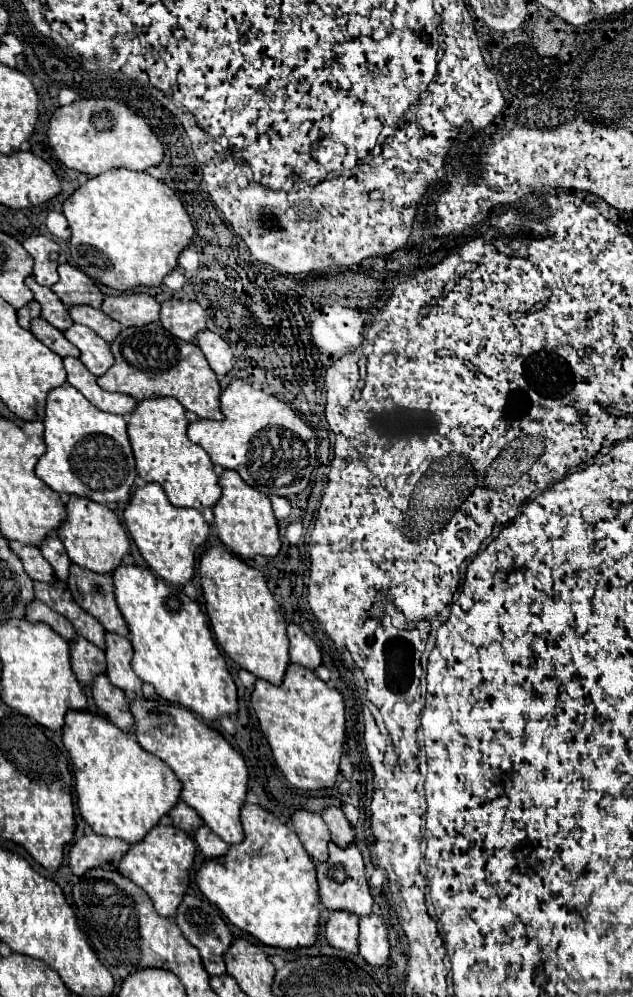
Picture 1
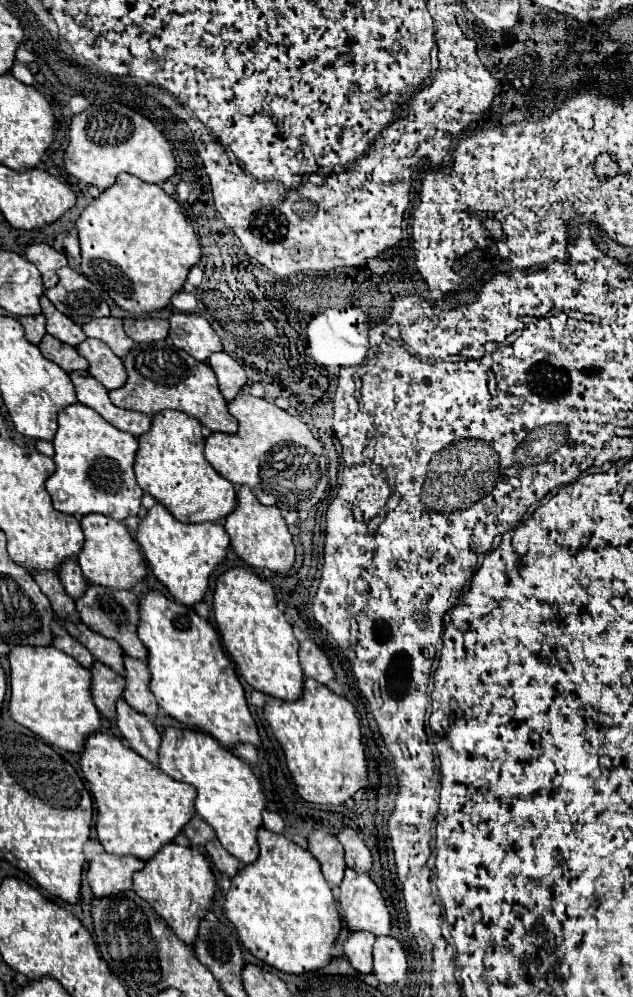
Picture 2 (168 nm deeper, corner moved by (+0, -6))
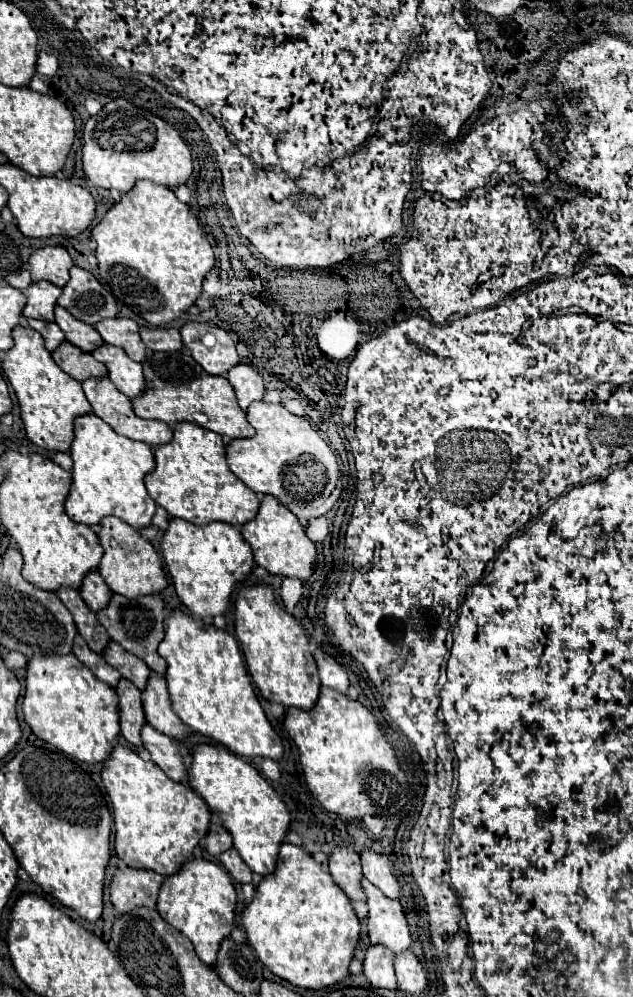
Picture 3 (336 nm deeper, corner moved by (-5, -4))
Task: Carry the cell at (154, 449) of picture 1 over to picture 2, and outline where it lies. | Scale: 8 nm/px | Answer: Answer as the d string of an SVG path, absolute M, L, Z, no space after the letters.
M160 411L148 433L138 437L136 481L178 521L204 523L224 519L236 505L236 487L204 459L202 425L182 411Z

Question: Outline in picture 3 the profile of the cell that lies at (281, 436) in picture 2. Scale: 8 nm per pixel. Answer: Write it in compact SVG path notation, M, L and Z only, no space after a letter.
M265 401L249 405L247 419L257 435L231 441L227 447L227 463L231 471L255 493L273 495L283 501L301 521L329 513L341 497L343 475L331 447L319 437L311 423L289 413L283 405Z

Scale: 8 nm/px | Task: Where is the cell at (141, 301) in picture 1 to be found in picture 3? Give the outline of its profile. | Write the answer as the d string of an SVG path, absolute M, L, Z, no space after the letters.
M141 327L141 339L151 351L181 351L183 341L177 329Z

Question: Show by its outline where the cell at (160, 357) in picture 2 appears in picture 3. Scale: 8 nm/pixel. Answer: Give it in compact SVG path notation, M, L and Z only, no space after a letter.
M187 349L179 353L153 353L143 363L143 371L147 381L145 393L133 399L133 411L137 417L157 419L167 425L189 421L219 435L227 435L229 439L255 435L255 429L245 419L245 411L237 405L231 383L225 377L205 373L205 369L193 361Z

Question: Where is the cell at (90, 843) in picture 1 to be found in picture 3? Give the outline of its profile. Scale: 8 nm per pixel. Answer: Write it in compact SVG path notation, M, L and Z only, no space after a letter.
M117 869L115 877L109 885L111 901L119 915L131 913L135 907L151 907L157 905L157 895L163 885L163 877L153 871L139 869Z

